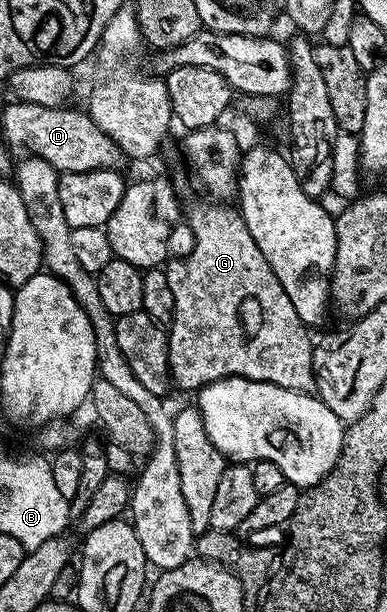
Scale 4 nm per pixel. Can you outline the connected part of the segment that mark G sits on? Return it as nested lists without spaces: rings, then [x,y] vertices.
[[[212,203],[213,205],[197,205],[189,213],[189,229],[193,232],[193,246],[189,249],[185,261],[168,262],[165,274],[167,283],[171,283],[171,295],[175,295],[175,311],[173,312],[173,324],[168,326],[167,334],[169,341],[169,375],[174,386],[181,389],[196,391],[205,385],[215,383],[224,377],[246,377],[252,381],[266,381],[275,383],[279,387],[287,387],[296,393],[313,393],[317,387],[317,376],[313,374],[313,346],[314,338],[309,338],[310,330],[299,319],[295,307],[291,307],[291,299],[287,299],[287,291],[279,283],[275,271],[263,259],[263,251],[251,239],[251,231],[247,231],[247,223],[242,219],[236,208],[228,209],[225,203]]]

